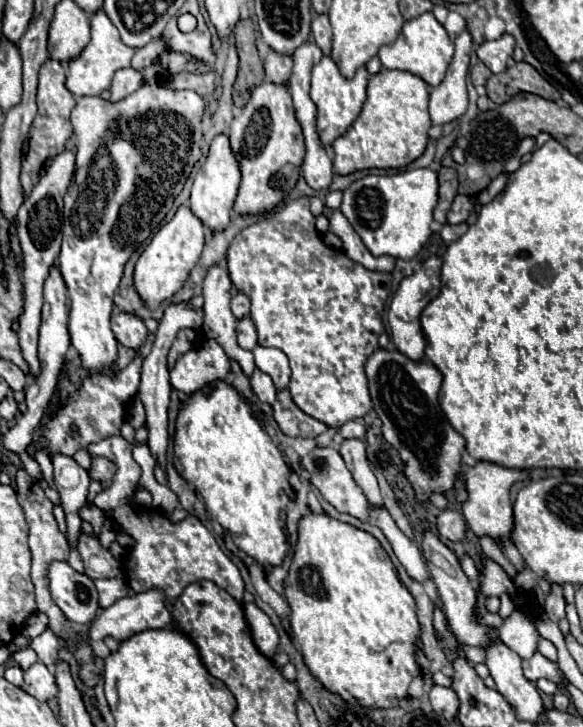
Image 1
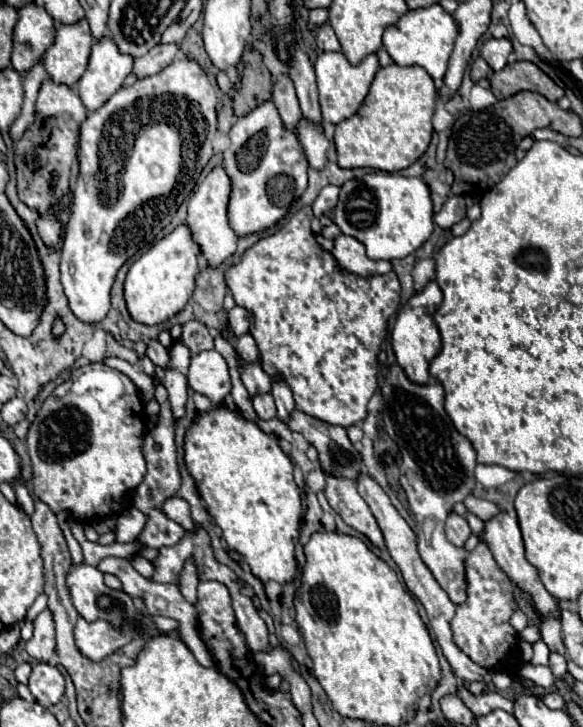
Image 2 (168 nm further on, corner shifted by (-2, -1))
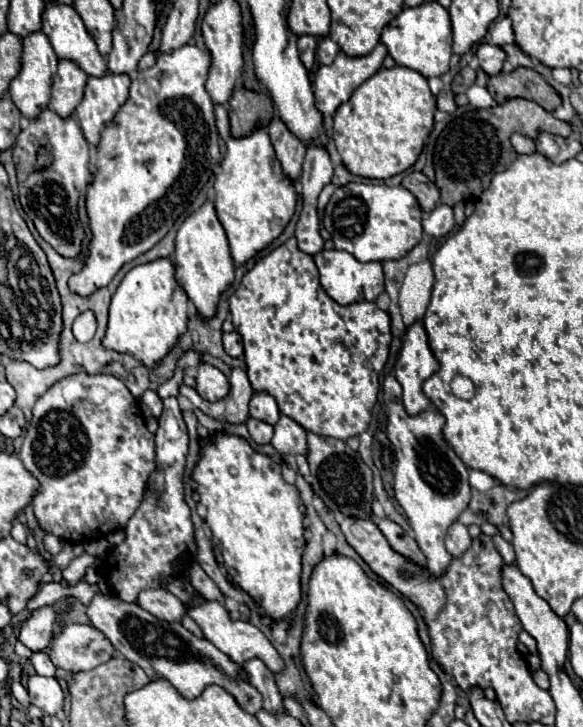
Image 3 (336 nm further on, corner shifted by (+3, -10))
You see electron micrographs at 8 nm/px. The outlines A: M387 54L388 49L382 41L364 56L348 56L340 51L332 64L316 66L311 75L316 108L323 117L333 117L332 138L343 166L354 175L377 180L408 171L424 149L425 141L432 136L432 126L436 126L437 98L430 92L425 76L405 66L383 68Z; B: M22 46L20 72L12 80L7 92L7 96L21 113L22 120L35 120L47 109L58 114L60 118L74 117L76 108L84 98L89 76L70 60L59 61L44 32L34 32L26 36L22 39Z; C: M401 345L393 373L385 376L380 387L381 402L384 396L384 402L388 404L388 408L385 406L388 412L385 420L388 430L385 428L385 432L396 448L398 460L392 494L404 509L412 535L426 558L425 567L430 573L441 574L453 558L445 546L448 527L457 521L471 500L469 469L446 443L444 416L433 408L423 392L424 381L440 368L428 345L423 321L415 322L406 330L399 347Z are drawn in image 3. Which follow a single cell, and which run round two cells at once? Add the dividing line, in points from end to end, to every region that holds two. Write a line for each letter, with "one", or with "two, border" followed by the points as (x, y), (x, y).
A: two, border (382, 68), (380, 67), (344, 101), (332, 114), (333, 116)
B: two, border (59, 61), (52, 78), (51, 96), (48, 102), (49, 108)
C: two, border (393, 373), (400, 385), (400, 399), (403, 408), (410, 415), (416, 415), (432, 408)

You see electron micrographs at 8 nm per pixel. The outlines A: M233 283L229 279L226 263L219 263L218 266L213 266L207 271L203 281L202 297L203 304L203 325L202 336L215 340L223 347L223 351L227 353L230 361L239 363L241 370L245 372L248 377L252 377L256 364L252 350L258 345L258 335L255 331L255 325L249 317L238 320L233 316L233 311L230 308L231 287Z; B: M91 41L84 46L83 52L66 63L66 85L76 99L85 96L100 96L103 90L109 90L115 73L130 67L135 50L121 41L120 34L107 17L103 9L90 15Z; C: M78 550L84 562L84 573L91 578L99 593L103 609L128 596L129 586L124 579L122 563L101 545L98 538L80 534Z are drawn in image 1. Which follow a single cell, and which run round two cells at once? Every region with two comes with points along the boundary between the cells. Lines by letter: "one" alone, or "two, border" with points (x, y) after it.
A: two, border (238, 320), (235, 324), (237, 342), (245, 349), (251, 351)
B: one
C: two, border (123, 579), (120, 577), (97, 578), (94, 581)

